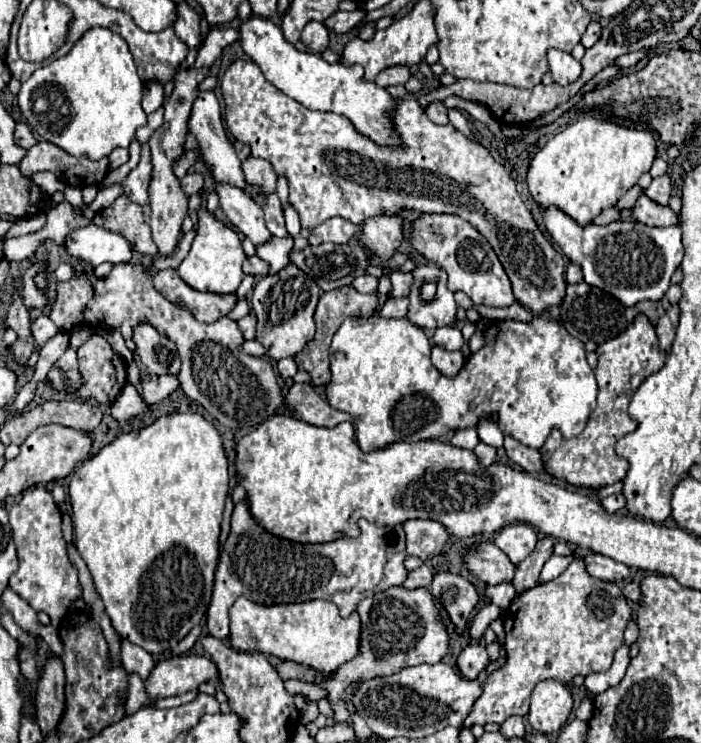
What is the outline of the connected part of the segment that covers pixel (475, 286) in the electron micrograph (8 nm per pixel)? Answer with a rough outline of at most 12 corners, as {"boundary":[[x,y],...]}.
{"boundary":[[424,213],[412,249],[476,305],[516,299],[490,243],[462,217]]}

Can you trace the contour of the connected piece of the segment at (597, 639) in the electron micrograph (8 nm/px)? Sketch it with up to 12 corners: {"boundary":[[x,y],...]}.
{"boundary":[[582,559],[502,617],[508,663],[464,727],[524,717],[544,679],[608,671],[632,619]]}

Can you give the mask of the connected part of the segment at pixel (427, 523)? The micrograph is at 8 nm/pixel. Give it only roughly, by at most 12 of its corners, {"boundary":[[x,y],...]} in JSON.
{"boundary":[[432,519],[404,523],[408,555],[440,555],[448,529]]}

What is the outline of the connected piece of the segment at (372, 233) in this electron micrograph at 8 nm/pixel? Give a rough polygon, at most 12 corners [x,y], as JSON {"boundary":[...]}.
{"boundary":[[398,217],[362,223],[362,243],[388,259],[402,241]]}

